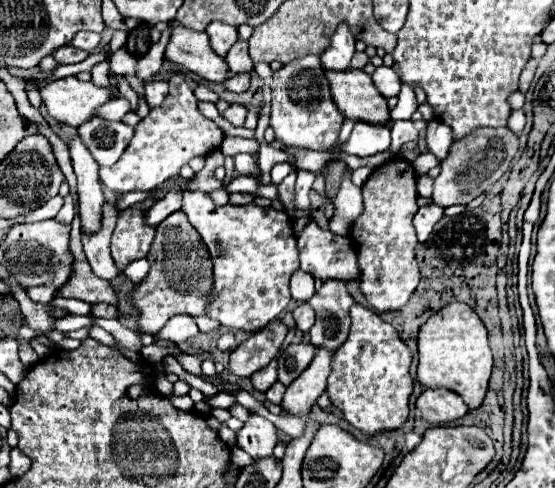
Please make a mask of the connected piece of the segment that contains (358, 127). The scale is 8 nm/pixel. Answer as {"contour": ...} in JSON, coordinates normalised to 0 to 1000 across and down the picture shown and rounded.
{"contour":[[[643,250],[622,295],[622,311],[640,320],[672,320],[697,307],[701,295],[705,295],[705,279],[697,258]]]}

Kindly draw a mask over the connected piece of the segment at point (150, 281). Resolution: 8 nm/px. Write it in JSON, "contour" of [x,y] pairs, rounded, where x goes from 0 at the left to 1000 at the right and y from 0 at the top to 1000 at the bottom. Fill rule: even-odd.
{"contour":[[[319,430],[297,447],[279,475],[272,512],[265,520],[268,561],[261,574],[240,582],[232,619],[247,639],[247,668],[261,684],[286,680],[308,648],[373,648],[384,615],[384,537],[359,475],[341,459],[337,443]]]}

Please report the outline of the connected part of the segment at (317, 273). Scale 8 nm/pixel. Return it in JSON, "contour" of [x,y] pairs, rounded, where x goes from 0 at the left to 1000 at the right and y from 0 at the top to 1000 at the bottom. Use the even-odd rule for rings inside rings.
{"contour":[[[560,447],[557,459],[542,471],[535,484],[535,508],[539,508],[539,533],[542,553],[557,557],[560,566],[575,574],[604,570],[604,574],[636,574],[647,570],[647,541],[643,541],[643,512],[622,484],[607,484],[600,475],[586,475],[571,463],[571,455]]]}

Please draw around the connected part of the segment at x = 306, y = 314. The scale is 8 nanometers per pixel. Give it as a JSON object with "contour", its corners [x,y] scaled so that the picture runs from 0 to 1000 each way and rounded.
{"contour":[[[539,623],[539,627],[528,635],[528,652],[532,652],[535,676],[542,676],[542,680],[557,680],[560,668],[564,668],[564,660],[568,660],[564,635],[560,635],[553,623]]]}

